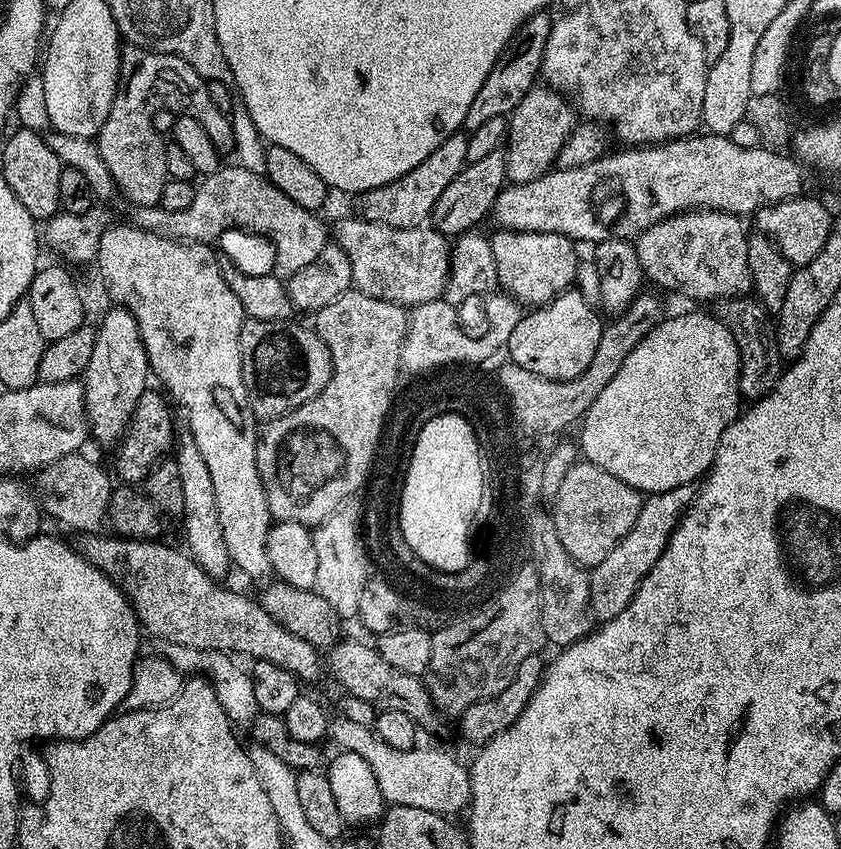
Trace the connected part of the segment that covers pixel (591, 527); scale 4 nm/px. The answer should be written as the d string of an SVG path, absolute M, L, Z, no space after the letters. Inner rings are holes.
M577 462L570 466L570 470L566 470L566 478L562 478L562 486L558 486L550 521L566 554L570 554L574 562L591 570L634 526L644 499L640 491L626 486L622 478L606 474L602 466Z

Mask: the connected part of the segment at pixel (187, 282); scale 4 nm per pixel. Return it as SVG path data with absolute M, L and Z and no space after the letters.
M121 222L113 223L102 234L94 264L100 267L100 276L111 303L130 310L134 322L138 322L151 375L160 379L159 387L167 393L171 403L184 411L187 431L192 433L194 442L198 442L198 451L202 453L206 470L210 470L210 479L214 482L218 522L222 522L222 538L233 565L237 569L240 567L242 575L264 582L273 575L268 557L268 532L274 521L258 474L258 421L242 382L240 335L246 317L242 302L238 302L234 290L230 290L226 278L220 273L220 260L212 250L206 244L170 240Z

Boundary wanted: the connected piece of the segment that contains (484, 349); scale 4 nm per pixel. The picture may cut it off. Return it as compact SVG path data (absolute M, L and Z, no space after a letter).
M500 292L486 299L484 332L478 336L468 334L460 324L457 307L445 299L431 300L417 305L410 314L407 334L404 336L406 356L404 362L410 368L426 368L450 360L477 361L491 359L496 351L503 351L522 315L522 308L511 296Z

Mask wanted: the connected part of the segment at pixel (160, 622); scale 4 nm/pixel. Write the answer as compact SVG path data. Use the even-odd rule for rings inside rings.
M89 532L75 537L75 547L80 555L86 557L95 568L114 586L120 588L121 594L128 599L133 610L136 612L136 619L140 621L140 627L145 633L157 636L164 644L177 644L178 646L194 646L195 648L209 648L240 656L252 656L253 661L268 661L289 670L301 683L316 681L321 674L324 674L324 662L319 649L311 646L302 638L290 634L288 630L276 622L270 614L260 605L259 599L243 596L240 592L231 592L223 588L223 583L211 580L200 569L187 551L171 548L168 544L159 544L161 541L156 538L145 538L133 540L115 534L104 536L100 532Z

